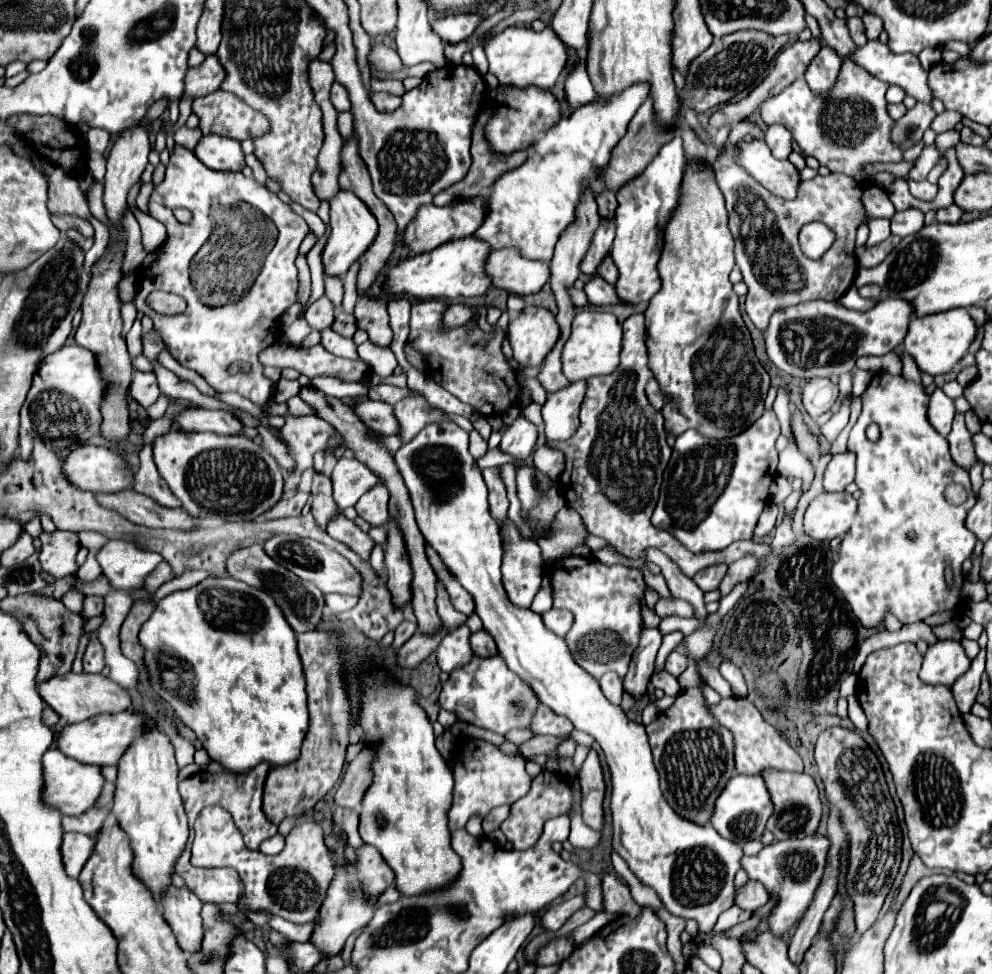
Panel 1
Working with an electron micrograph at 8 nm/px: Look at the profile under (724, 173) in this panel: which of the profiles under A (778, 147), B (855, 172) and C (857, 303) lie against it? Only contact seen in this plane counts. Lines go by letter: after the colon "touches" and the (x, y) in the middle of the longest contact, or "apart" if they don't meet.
A: apart
B: touches (847, 176)
C: touches (846, 292)

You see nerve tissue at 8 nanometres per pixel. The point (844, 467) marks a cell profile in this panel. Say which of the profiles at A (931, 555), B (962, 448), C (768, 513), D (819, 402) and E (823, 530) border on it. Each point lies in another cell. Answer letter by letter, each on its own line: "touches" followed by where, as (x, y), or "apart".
A: touches (854, 462)
B: apart
C: apart
D: apart
E: touches (834, 491)

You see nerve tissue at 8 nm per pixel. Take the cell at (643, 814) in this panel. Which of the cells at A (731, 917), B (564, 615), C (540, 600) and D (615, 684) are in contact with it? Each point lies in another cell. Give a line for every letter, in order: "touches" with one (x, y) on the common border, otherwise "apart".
A: touches (719, 915)
B: touches (549, 629)
C: touches (535, 612)
D: touches (605, 695)

